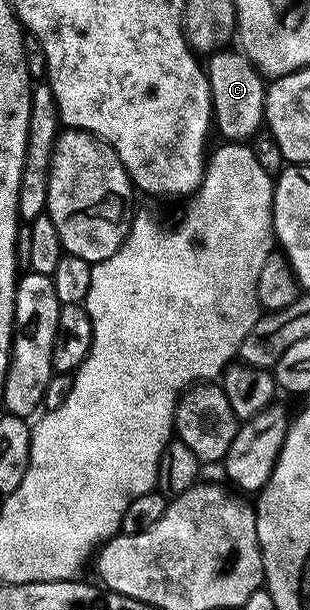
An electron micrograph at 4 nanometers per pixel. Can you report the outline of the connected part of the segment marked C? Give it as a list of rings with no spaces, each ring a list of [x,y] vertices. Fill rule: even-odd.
[[[218,50],[209,57],[210,64],[205,65],[206,75],[210,78],[210,101],[214,107],[212,117],[213,123],[230,140],[249,141],[254,133],[263,127],[266,114],[266,90],[267,81],[263,75],[257,71],[254,64],[241,50],[235,52],[226,52],[227,50]]]

